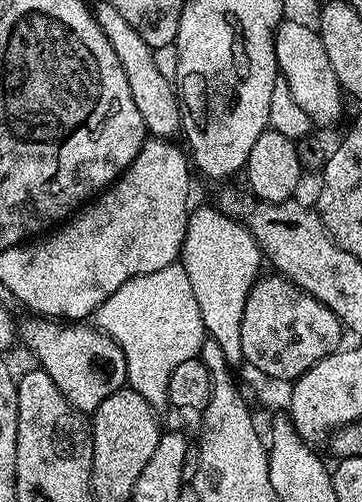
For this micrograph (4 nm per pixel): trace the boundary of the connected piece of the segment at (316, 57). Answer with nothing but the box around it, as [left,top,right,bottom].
[274,20,346,126]

